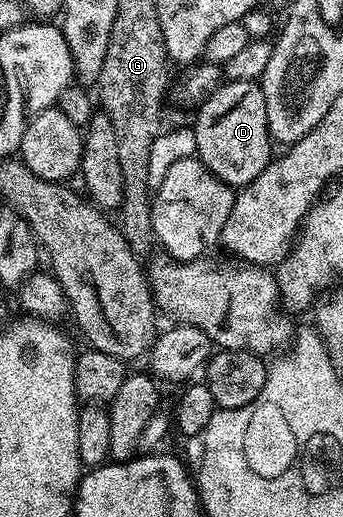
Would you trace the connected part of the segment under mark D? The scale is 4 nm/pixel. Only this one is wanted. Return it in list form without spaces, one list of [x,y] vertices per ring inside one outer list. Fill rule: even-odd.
[[[223,81],[208,100],[197,107],[192,123],[196,136],[197,157],[219,180],[231,188],[252,184],[272,160],[272,139],[268,128],[268,108],[264,108],[264,92],[258,82]]]

